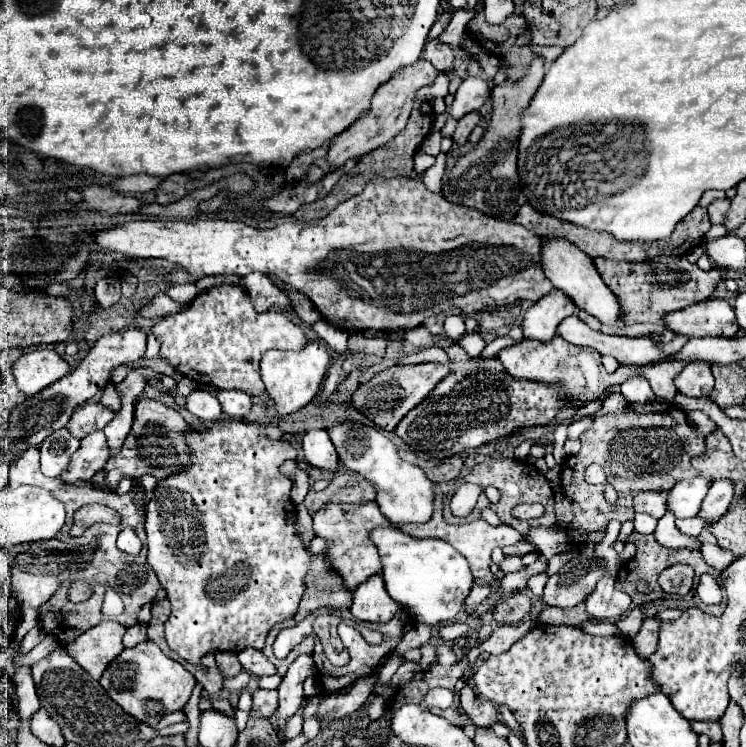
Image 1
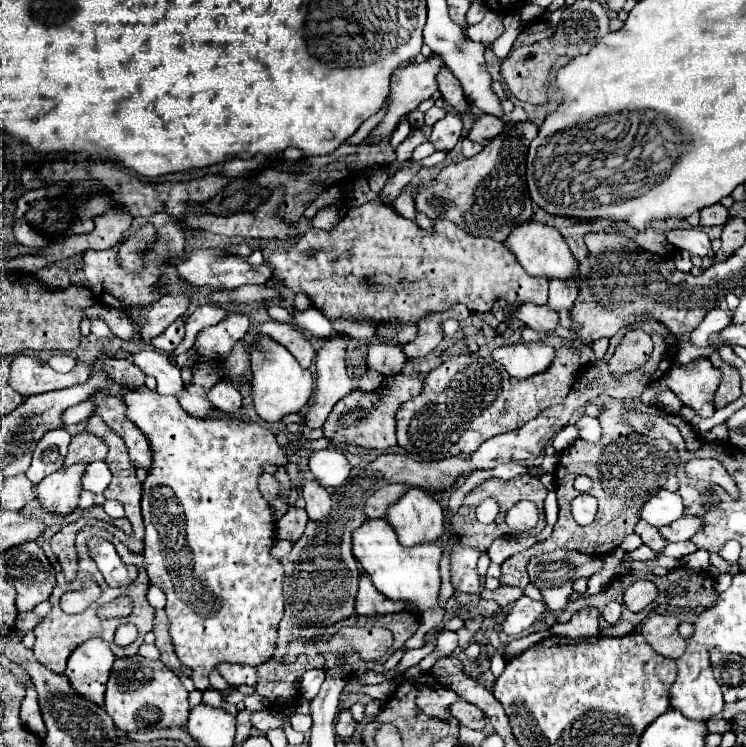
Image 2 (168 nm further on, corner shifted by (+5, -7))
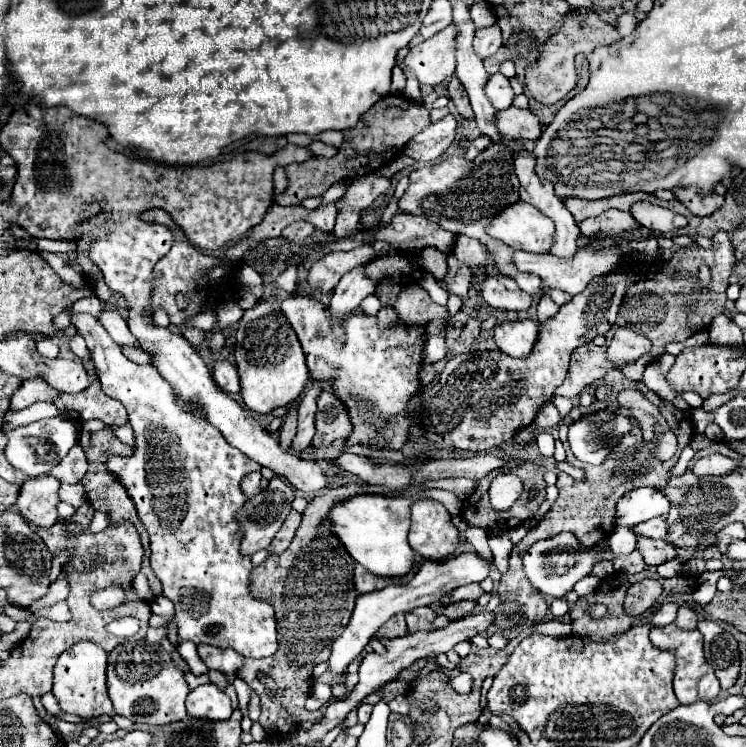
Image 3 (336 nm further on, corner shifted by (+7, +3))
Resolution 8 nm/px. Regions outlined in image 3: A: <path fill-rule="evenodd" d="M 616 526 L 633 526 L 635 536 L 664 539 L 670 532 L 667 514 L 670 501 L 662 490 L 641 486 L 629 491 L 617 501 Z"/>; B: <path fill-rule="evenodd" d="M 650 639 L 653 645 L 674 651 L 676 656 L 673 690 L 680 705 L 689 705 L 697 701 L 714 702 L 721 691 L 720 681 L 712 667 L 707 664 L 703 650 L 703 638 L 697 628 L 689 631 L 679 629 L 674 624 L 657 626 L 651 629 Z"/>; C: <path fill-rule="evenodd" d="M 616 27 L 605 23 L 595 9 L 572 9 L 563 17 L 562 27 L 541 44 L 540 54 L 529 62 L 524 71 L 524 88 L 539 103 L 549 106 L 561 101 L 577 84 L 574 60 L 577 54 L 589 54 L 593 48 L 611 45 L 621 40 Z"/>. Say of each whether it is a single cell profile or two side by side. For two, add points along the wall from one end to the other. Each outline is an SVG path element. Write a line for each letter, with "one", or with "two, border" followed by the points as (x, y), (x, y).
A: two, border (665, 516), (654, 516), (633, 526)
B: one
C: one

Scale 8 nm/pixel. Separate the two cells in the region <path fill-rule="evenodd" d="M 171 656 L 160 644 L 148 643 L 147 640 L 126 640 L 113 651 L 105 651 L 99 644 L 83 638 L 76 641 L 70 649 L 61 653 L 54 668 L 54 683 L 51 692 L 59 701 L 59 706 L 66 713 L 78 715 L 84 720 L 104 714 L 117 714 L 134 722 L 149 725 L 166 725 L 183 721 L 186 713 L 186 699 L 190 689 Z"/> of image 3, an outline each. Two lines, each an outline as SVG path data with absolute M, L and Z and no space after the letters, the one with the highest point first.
M87 638L76 641L70 649L61 653L55 664L51 692L59 701L63 712L78 715L86 721L104 714L114 715L113 704L111 704L106 685L107 663L108 651Z
M126 640L108 652L106 685L113 704L114 714L134 722L149 725L166 725L183 721L186 713L186 699L190 689L171 656L160 644L147 640Z

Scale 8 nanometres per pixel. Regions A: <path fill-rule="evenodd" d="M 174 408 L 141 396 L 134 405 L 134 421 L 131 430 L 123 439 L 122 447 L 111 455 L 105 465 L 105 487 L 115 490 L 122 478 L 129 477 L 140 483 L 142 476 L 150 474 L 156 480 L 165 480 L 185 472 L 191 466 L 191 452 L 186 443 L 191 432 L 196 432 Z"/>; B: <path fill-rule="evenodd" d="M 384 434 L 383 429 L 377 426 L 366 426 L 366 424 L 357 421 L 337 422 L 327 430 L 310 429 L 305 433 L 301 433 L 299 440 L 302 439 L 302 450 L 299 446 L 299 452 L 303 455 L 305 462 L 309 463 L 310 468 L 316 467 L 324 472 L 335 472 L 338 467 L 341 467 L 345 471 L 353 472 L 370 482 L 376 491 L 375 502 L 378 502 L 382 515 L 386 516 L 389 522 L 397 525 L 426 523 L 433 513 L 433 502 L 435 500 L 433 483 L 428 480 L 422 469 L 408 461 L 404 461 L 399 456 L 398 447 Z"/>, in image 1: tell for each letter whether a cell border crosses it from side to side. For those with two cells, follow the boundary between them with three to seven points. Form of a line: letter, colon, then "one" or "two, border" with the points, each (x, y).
A: one
B: two, border (327, 430), (326, 432), (336, 452), (339, 466)

